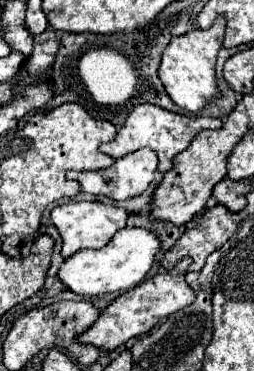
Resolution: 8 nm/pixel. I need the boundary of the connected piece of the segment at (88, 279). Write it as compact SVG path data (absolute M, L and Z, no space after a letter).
M123 227L107 243L107 247L83 249L77 251L73 257L65 259L65 263L59 269L59 279L67 289L87 297L121 291L121 289L127 291L137 287L145 279L145 275L153 267L159 249L161 249L161 239L157 237L157 233L143 227Z

